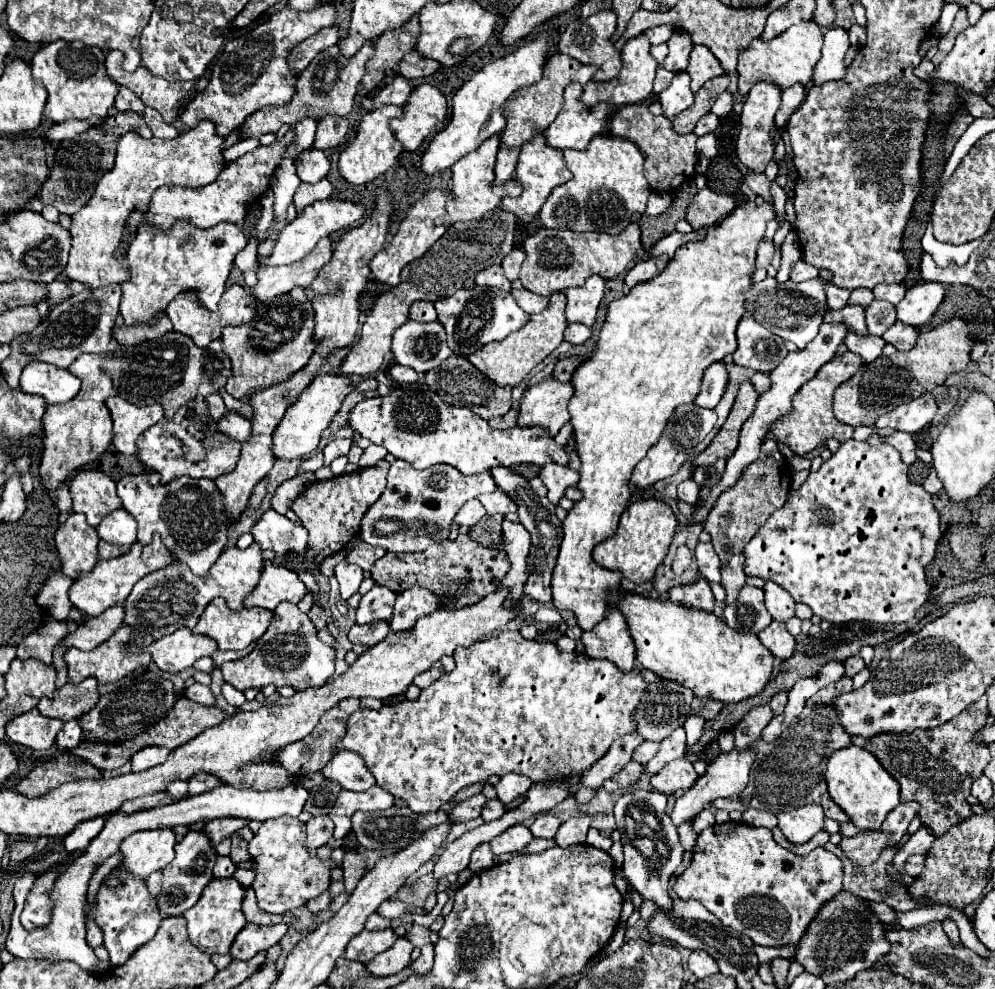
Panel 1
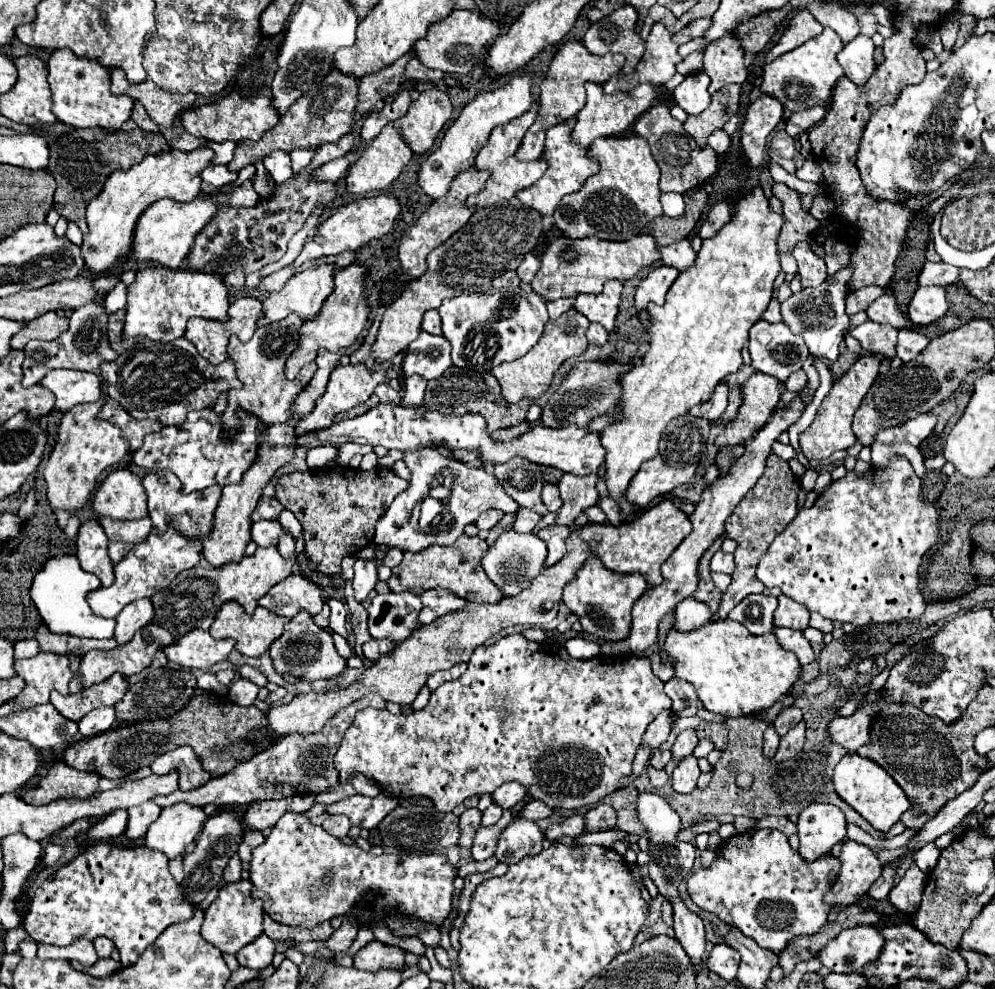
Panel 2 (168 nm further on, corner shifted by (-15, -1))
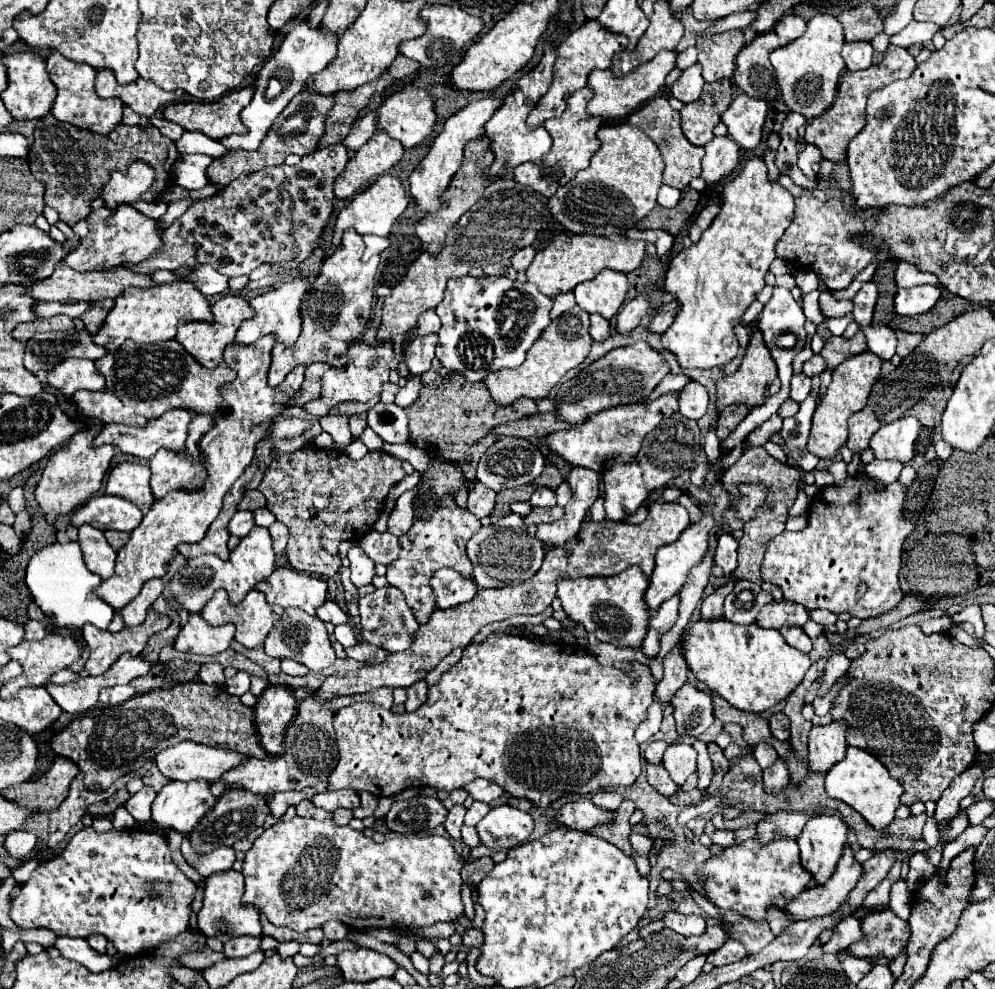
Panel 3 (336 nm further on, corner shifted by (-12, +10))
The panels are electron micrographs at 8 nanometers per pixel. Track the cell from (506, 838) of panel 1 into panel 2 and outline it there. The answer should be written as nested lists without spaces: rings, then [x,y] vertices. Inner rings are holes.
[[[513,819],[501,833],[495,857],[501,863],[513,865],[527,855],[537,855],[543,847],[545,835],[533,821]]]

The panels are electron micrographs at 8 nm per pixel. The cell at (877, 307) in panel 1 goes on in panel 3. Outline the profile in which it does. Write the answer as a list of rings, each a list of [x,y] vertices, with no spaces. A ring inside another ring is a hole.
[[[866,282],[862,284],[862,288],[858,290],[858,294],[854,296],[854,310],[852,310],[852,316],[854,316],[854,322],[864,328],[872,322],[872,312],[874,312],[874,304],[876,304],[876,298],[878,298],[878,290],[876,290],[876,284],[874,282]]]

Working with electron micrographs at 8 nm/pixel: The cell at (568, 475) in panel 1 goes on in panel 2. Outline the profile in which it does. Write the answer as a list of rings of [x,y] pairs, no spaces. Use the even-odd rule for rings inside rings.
[[[565,473],[559,481],[559,491],[563,499],[563,507],[557,513],[559,525],[571,525],[575,517],[585,509],[595,505],[597,501],[597,475],[589,477],[577,477],[571,473]]]

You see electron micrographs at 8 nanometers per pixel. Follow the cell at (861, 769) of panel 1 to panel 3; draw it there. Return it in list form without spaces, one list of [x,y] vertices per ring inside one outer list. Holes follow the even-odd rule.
[[[848,746],[846,758],[842,762],[838,762],[836,768],[832,768],[826,774],[826,792],[828,792],[830,798],[852,806],[858,814],[862,814],[862,818],[872,828],[884,830],[894,820],[894,812],[900,806],[900,796],[902,796],[904,788],[902,788],[900,782],[896,782],[888,774],[886,766],[882,762],[878,762],[872,754],[868,754],[862,748]]]

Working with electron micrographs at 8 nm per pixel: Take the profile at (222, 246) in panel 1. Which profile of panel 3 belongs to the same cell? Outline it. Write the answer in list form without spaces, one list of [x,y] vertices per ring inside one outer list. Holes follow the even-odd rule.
[[[172,282],[160,284],[154,288],[128,288],[122,296],[114,300],[114,308],[104,318],[100,332],[92,336],[94,344],[104,346],[108,352],[118,350],[124,340],[132,340],[136,344],[156,344],[162,340],[172,340],[176,336],[176,328],[182,322],[208,322],[212,324],[210,304],[204,294],[200,294],[190,282]]]

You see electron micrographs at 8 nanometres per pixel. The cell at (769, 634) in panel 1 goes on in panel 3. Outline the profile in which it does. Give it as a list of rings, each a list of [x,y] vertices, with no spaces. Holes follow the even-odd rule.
[[[784,626],[784,628],[780,628],[780,634],[784,636],[784,640],[786,640],[792,648],[796,648],[796,650],[800,650],[800,652],[806,652],[806,654],[812,650],[812,640],[804,634],[802,628]]]

